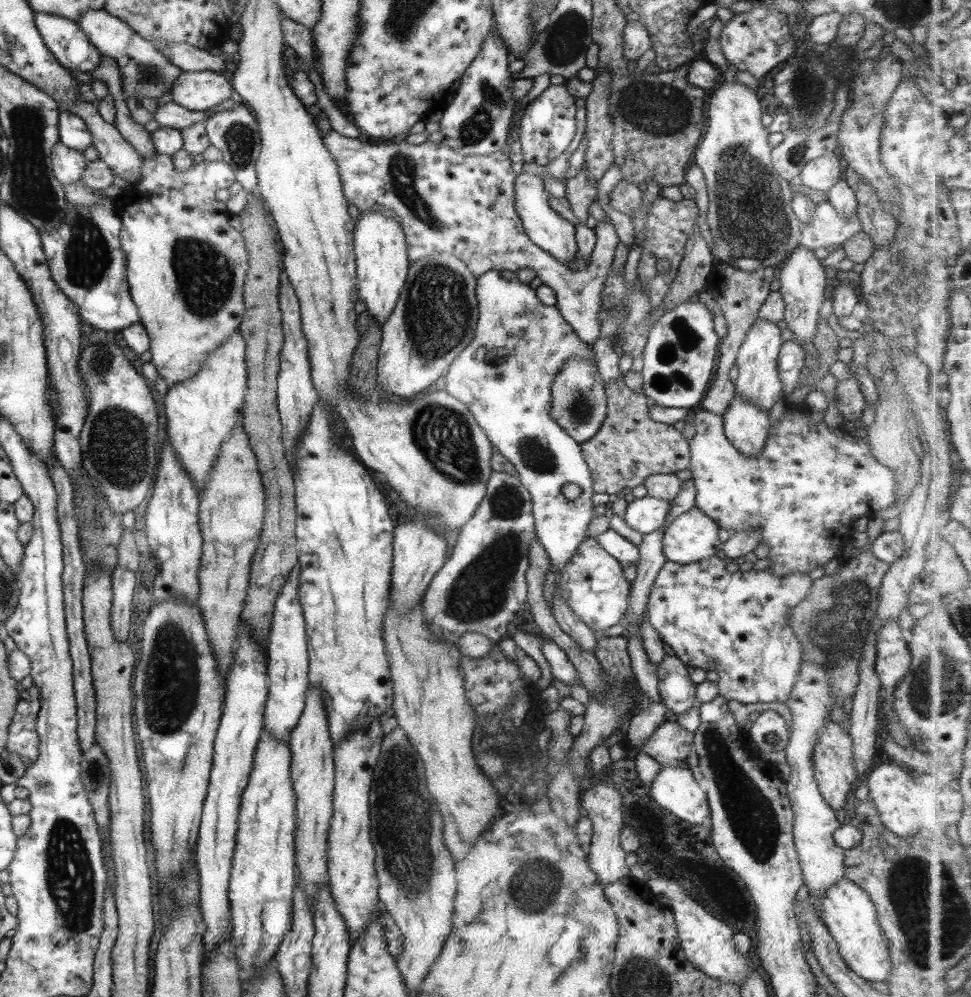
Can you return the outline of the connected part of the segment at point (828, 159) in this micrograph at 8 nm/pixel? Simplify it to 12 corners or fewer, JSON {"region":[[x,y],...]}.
{"region":[[825,154],[802,167],[797,181],[828,192],[844,179],[838,156]]}

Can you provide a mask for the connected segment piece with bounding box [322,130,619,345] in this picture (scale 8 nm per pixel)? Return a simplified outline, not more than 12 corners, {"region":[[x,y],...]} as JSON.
{"region":[[322,137],[343,195],[398,222],[410,263],[536,272],[600,338],[619,236],[572,273],[525,233],[511,161]]}

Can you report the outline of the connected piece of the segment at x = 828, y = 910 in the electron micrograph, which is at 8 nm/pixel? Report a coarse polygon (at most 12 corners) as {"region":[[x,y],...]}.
{"region":[[844,880],[817,900],[840,956],[865,981],[892,970],[870,895]]}

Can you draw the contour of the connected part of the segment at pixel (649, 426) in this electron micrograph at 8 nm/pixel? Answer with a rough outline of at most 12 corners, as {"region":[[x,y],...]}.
{"region":[[606,382],[606,418],[580,444],[595,493],[691,467],[689,440],[644,394]]}

